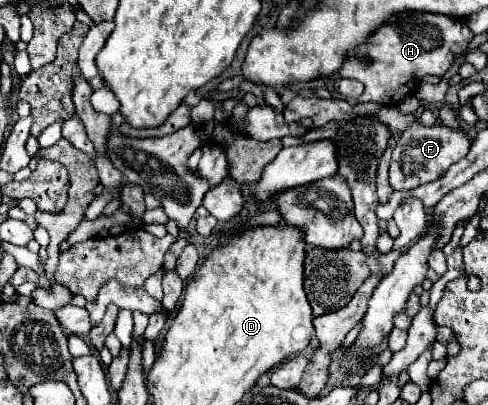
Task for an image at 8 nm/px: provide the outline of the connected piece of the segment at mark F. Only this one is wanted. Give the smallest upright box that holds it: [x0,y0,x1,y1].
[389,123,471,189]

